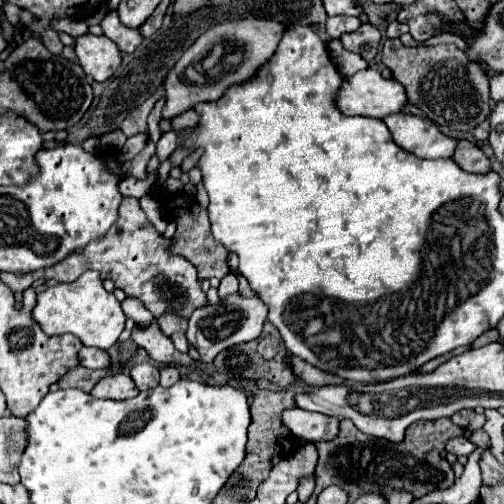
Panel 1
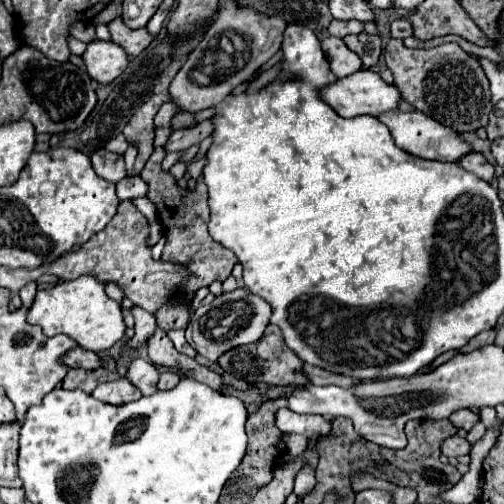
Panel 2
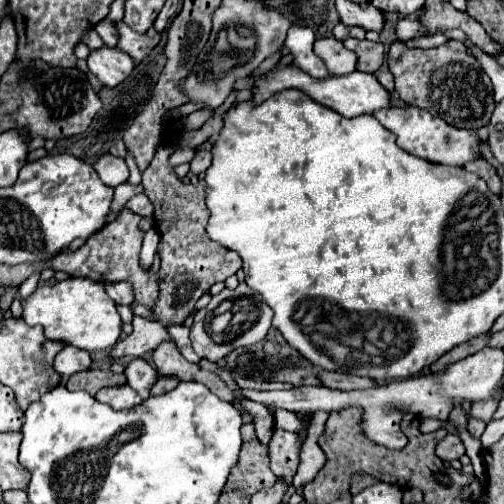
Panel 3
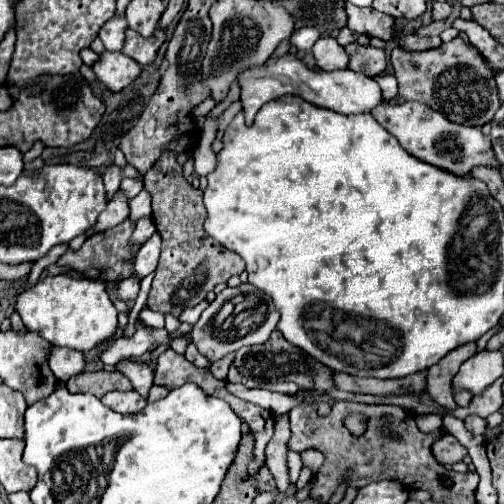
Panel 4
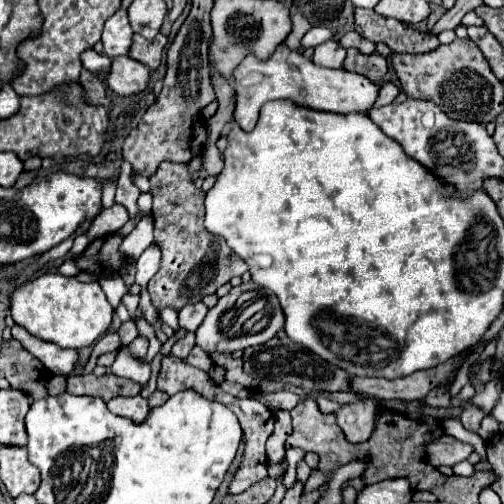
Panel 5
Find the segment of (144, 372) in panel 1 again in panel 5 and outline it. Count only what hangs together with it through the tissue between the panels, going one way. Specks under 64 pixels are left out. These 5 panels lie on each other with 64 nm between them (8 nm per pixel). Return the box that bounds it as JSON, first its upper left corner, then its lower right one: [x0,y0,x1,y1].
[110,346,150,384]

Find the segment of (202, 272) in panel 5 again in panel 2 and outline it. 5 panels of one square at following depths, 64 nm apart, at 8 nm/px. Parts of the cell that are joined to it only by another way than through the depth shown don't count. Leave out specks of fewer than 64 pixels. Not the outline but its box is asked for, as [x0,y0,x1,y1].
[140,146,238,332]

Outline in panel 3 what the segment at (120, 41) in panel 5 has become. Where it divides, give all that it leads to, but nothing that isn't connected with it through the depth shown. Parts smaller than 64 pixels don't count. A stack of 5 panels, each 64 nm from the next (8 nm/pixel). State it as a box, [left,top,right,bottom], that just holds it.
[96,20,118,46]

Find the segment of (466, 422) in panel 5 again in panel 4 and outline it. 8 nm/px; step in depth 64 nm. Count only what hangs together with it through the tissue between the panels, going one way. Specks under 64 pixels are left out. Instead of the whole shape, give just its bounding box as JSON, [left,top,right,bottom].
[464,416,486,434]

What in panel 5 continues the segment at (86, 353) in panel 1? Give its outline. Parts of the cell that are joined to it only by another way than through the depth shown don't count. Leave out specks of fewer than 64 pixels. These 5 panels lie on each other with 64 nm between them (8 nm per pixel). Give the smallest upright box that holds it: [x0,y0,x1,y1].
[12,324,78,376]

